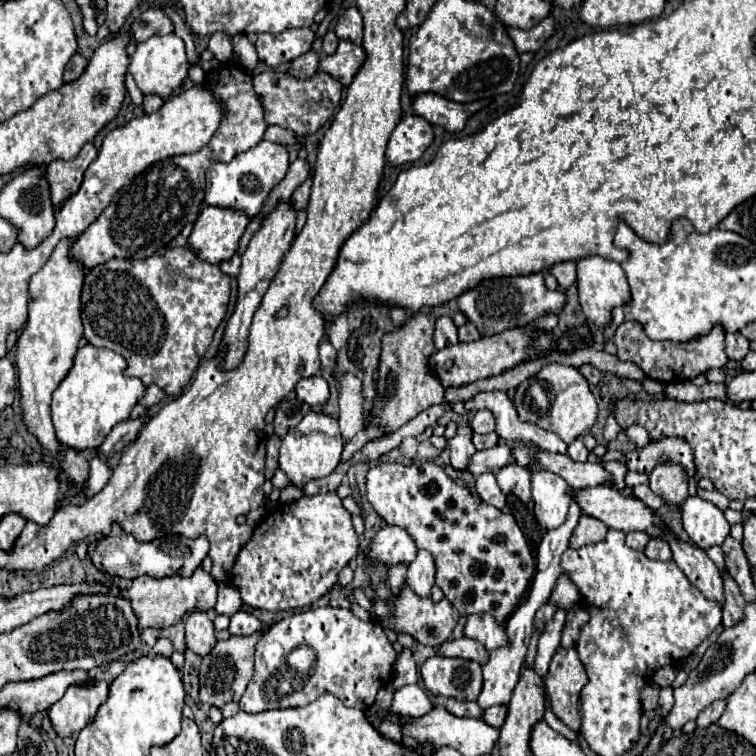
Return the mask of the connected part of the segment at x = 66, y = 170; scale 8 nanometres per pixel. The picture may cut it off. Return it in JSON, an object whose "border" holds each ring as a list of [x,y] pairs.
{"border":[[[86,142],[74,160],[54,160],[46,166],[46,178],[50,184],[50,200],[56,212],[62,208],[62,204],[70,196],[74,196],[80,190],[84,172],[88,164],[96,158],[96,154],[98,150],[94,148],[94,144]]]}

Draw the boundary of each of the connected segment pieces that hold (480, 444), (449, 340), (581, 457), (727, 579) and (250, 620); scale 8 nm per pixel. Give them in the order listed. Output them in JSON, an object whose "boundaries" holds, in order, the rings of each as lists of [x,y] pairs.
{"boundaries":[[[[472,432],[472,442],[474,442],[474,448],[476,450],[486,450],[486,448],[492,448],[498,444],[498,434],[496,432],[490,432],[490,434],[474,434]]],[[[440,316],[436,322],[436,332],[434,332],[434,346],[438,350],[446,346],[458,344],[458,334],[456,334],[456,324],[450,316]]],[[[576,438],[576,440],[568,446],[568,456],[570,456],[572,460],[578,460],[578,462],[584,462],[584,460],[586,460],[588,450],[586,450],[582,438]]],[[[722,572],[722,580],[724,580],[724,602],[722,602],[722,614],[724,626],[734,626],[740,618],[742,618],[742,610],[744,610],[744,596],[738,590],[738,584],[732,580],[732,576],[728,572]]],[[[240,610],[236,612],[232,618],[230,618],[230,626],[228,626],[230,634],[234,636],[252,636],[254,632],[262,630],[262,624],[256,616],[252,616],[250,612],[246,610]]]]}

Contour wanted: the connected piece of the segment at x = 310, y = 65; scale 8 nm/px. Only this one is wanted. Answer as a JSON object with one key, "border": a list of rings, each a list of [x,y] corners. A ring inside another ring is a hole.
{"border":[[[310,50],[310,52],[302,54],[300,58],[296,58],[296,60],[292,62],[292,66],[290,66],[288,72],[290,72],[292,76],[298,76],[298,78],[310,78],[312,74],[318,72],[320,58],[322,58],[322,56],[320,56],[318,52]]]}

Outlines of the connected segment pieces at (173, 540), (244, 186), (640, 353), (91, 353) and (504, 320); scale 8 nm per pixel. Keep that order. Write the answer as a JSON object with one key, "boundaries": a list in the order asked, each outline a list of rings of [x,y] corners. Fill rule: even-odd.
{"boundaries":[[[[118,522],[112,524],[110,534],[102,536],[94,550],[92,550],[92,562],[98,570],[120,576],[120,578],[138,578],[138,576],[150,576],[150,578],[166,578],[166,576],[192,576],[194,570],[200,566],[200,562],[208,556],[208,538],[186,538],[180,534],[168,534],[150,542],[138,542],[134,536],[126,534]]],[[[262,140],[258,146],[236,154],[228,164],[212,164],[206,172],[206,196],[204,202],[220,208],[236,208],[244,210],[250,218],[254,218],[262,202],[268,198],[270,190],[286,176],[288,172],[288,152],[284,146]]],[[[622,322],[614,334],[614,344],[618,348],[618,358],[638,364],[644,374],[658,382],[682,382],[704,374],[710,368],[724,368],[728,356],[724,352],[724,328],[716,324],[708,334],[698,336],[690,342],[654,342],[650,340],[638,322]]],[[[86,344],[84,348],[80,348],[76,352],[72,370],[66,374],[66,378],[58,384],[58,388],[52,394],[52,424],[54,424],[54,430],[56,430],[56,438],[64,446],[74,448],[74,450],[98,448],[118,422],[128,420],[130,410],[134,408],[134,404],[144,394],[144,384],[138,378],[126,378],[122,374],[124,366],[126,366],[124,358],[118,356],[116,352],[108,350],[108,348],[94,348],[94,346]]],[[[534,272],[526,276],[502,276],[482,280],[476,288],[458,296],[458,308],[480,330],[480,334],[500,334],[506,328],[518,328],[534,322],[546,312],[558,312],[564,306],[564,294],[544,286],[544,274]]]]}

